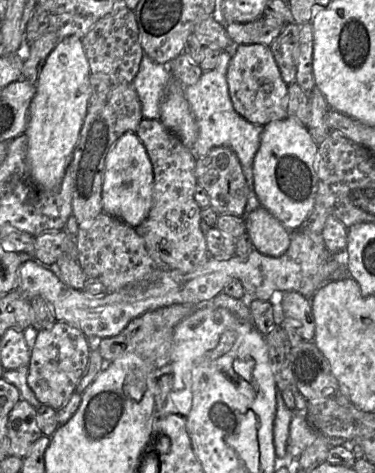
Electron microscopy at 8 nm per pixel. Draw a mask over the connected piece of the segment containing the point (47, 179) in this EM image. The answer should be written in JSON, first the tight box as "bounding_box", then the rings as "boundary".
{"bounding_box":[25,36,90,191],"boundary":[[[69,36],[60,39],[48,56],[36,83],[25,134],[28,138],[27,163],[33,181],[44,191],[57,191],[72,161],[80,131],[86,117],[90,87],[90,65],[82,39]]]}

